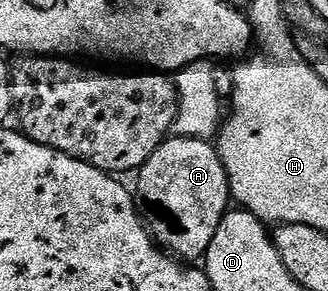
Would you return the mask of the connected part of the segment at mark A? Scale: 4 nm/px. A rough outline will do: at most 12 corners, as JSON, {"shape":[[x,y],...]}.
{"shape":[[171,135],[138,169],[151,236],[201,261],[232,204],[210,140]]}

